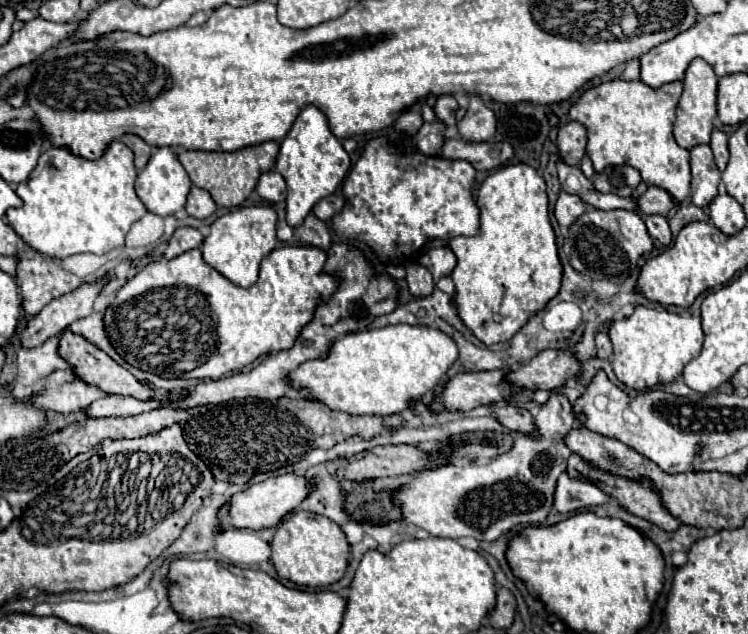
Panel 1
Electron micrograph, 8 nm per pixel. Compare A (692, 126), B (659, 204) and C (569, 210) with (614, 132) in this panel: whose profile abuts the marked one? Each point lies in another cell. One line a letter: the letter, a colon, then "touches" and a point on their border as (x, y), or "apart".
A: touches (674, 121)
B: touches (665, 191)
C: apart

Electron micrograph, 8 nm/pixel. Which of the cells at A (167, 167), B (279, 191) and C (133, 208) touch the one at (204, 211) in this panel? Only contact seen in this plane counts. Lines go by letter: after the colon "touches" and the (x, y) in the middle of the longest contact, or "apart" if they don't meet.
A: touches (187, 196)
B: apart
C: apart

